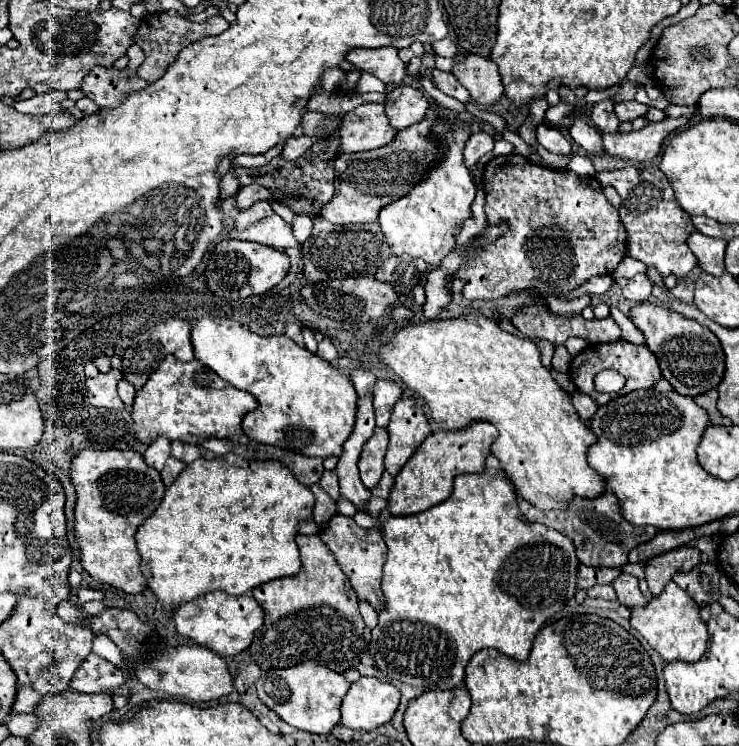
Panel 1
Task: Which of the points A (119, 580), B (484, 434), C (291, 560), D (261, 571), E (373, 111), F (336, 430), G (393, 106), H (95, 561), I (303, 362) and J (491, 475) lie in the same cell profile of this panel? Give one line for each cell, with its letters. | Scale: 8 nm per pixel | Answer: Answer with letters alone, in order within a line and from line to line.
A H
B
C D
E
F I
G
J

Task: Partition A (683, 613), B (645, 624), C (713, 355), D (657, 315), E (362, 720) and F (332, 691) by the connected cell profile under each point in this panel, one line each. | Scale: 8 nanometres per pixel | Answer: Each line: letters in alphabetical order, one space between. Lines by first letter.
A B
C D
E
F

